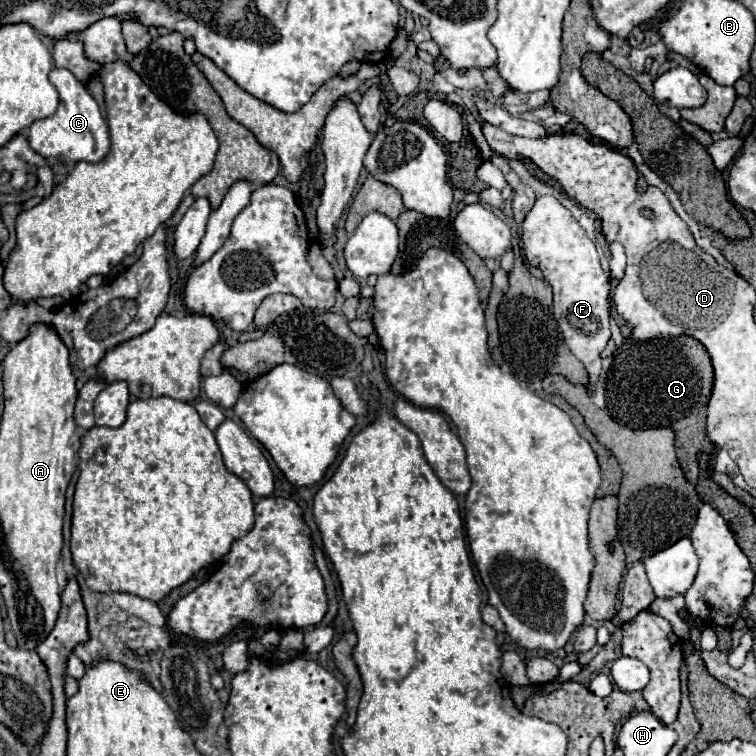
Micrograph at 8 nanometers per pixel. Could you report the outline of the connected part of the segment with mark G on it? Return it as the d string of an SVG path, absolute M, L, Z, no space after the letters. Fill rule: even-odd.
M674 336L674 338L658 338L650 342L636 342L632 338L624 338L624 344L616 348L614 362L606 374L606 408L610 416L630 428L654 428L654 426L670 426L676 432L678 444L678 462L684 470L684 476L690 482L698 478L698 460L696 454L700 450L702 440L706 438L706 406L710 400L714 382L714 370L710 362L710 354L692 336Z

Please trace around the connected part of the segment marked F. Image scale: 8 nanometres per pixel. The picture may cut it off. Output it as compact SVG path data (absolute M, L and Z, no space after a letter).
M540 196L536 200L522 222L522 242L528 264L540 268L554 290L552 314L558 320L558 328L564 336L566 346L584 364L590 374L590 384L594 384L602 368L600 354L610 340L610 282L600 266L594 242L554 196Z

